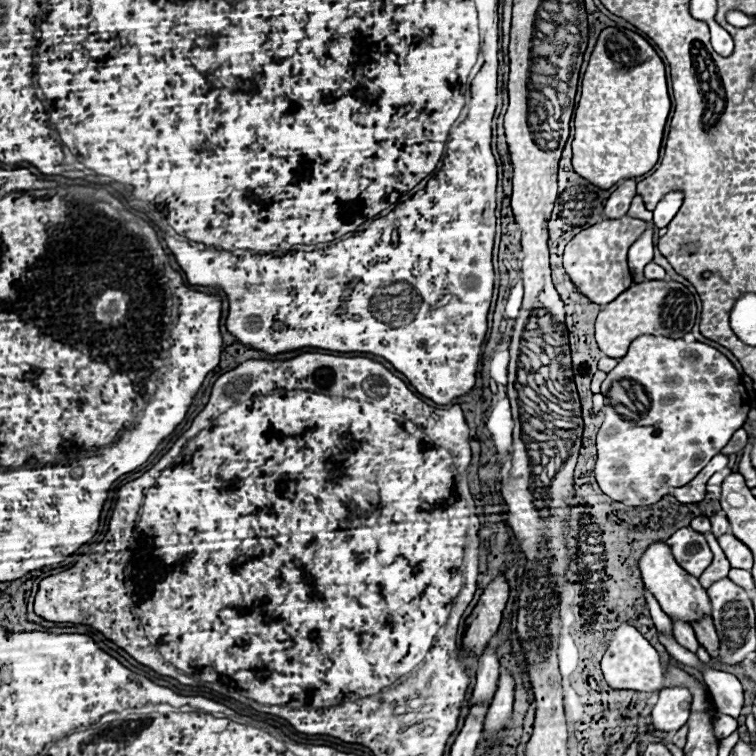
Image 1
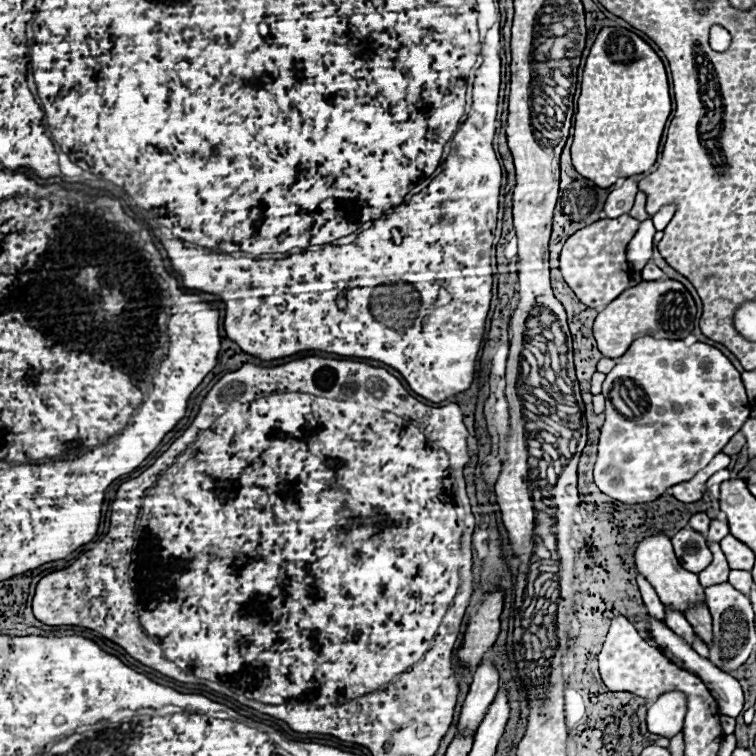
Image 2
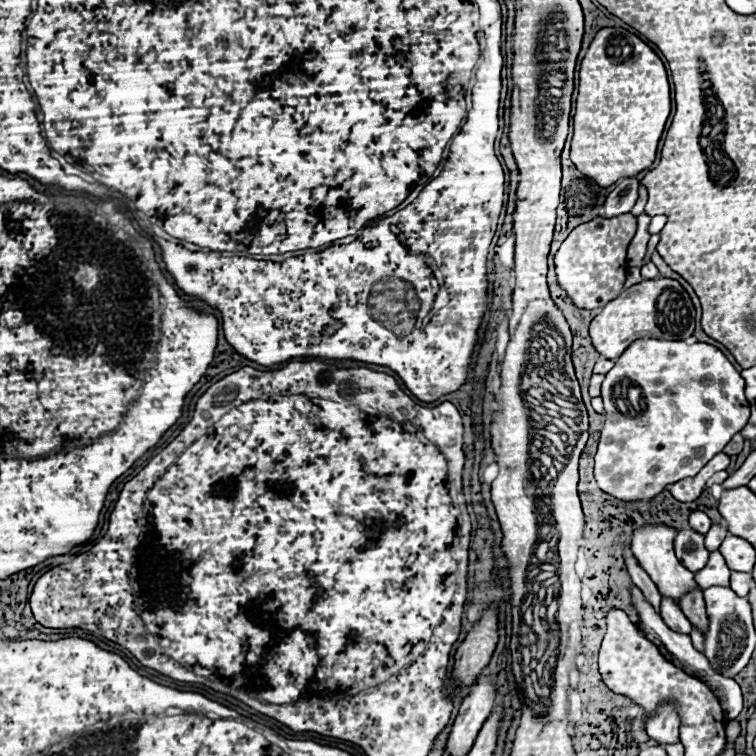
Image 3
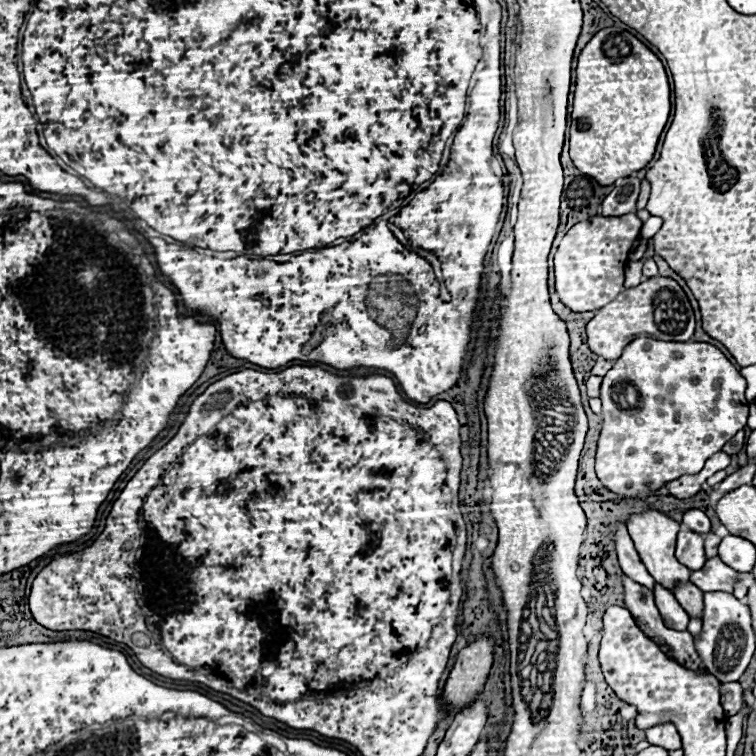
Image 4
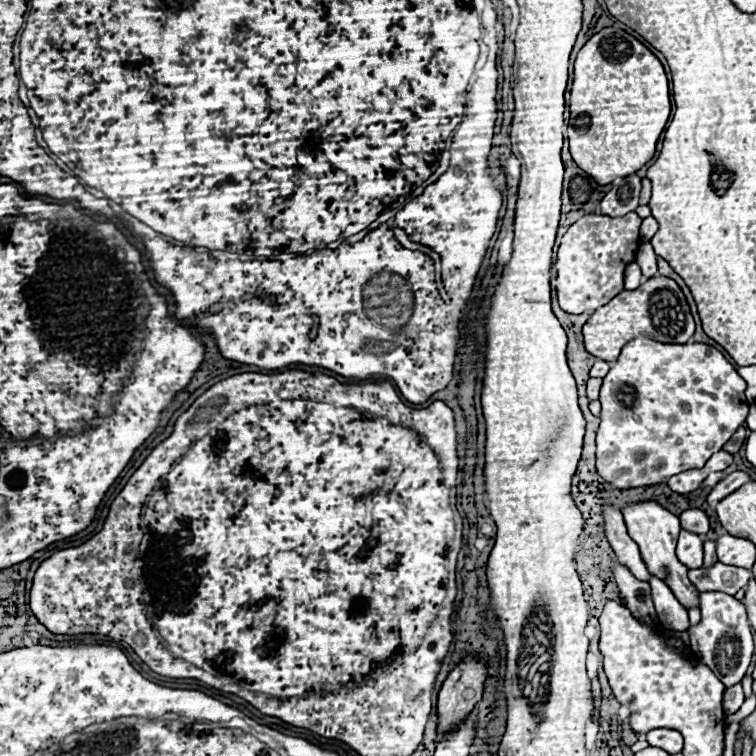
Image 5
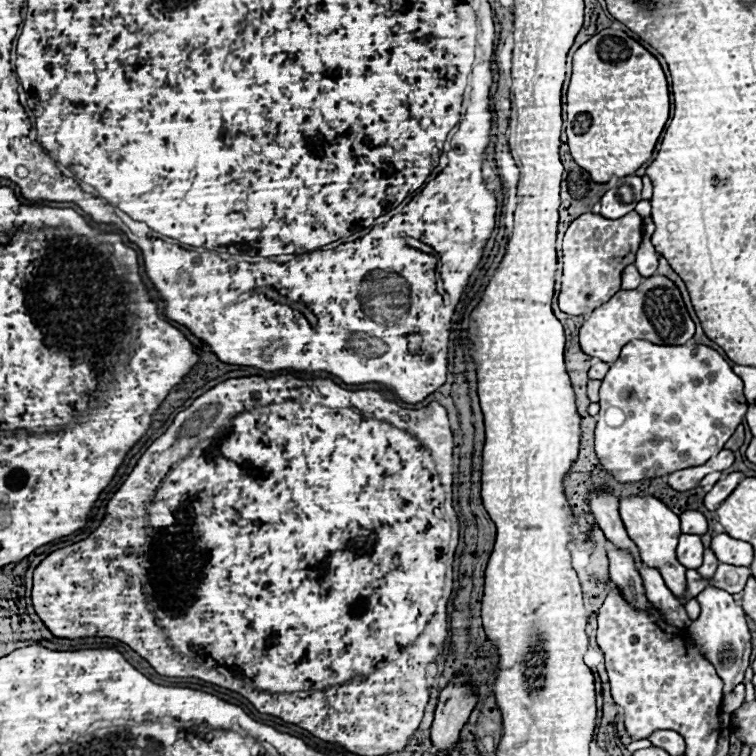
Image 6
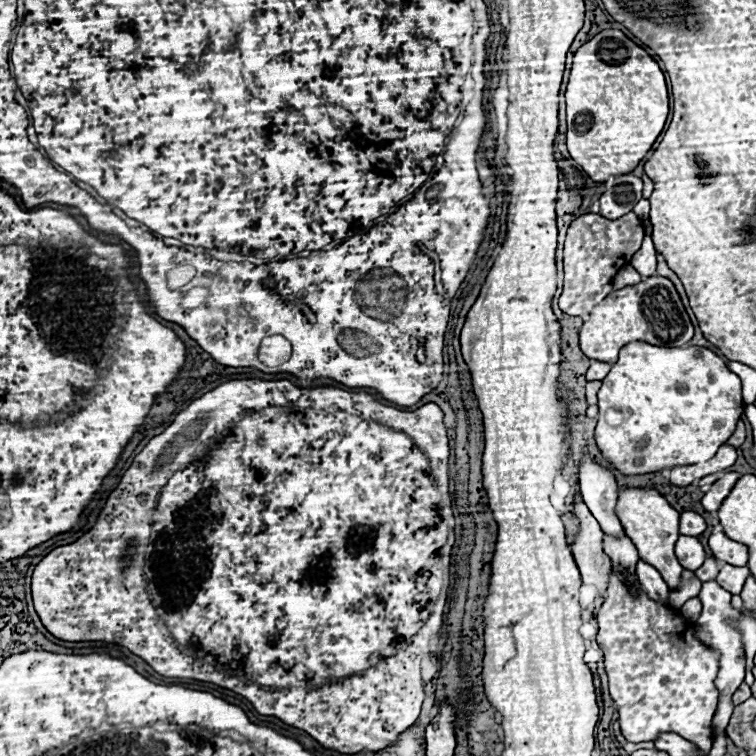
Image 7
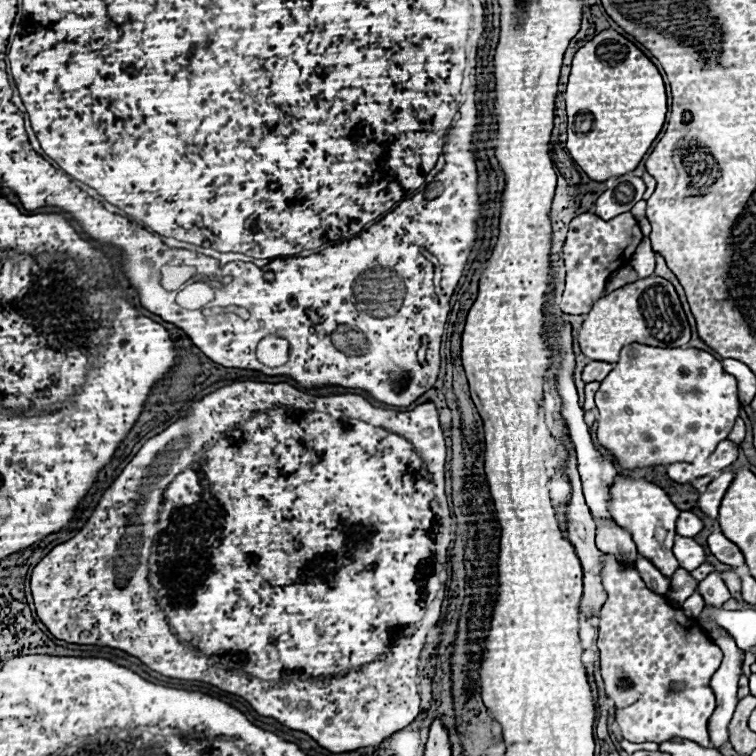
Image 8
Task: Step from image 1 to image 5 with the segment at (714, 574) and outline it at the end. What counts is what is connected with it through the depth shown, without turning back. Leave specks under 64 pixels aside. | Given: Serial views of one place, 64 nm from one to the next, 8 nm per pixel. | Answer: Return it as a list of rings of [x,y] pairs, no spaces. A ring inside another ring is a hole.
[[[716,562],[710,570],[700,570],[700,568],[688,570],[688,578],[698,592],[720,590],[720,592],[736,594],[740,588],[748,584],[752,574],[746,568],[736,568],[736,566]]]

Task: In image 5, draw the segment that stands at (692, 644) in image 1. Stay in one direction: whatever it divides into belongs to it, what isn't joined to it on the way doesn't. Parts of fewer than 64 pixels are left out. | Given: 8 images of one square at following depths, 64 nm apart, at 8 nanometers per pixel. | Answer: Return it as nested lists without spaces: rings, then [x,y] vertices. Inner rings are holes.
[[[650,574],[650,590],[652,590],[652,600],[654,600],[654,608],[658,612],[660,624],[668,630],[688,630],[690,622],[688,622],[688,612],[686,608],[682,608],[682,604],[676,600],[676,596],[672,594],[672,590],[666,586],[664,580],[660,580],[658,576]]]

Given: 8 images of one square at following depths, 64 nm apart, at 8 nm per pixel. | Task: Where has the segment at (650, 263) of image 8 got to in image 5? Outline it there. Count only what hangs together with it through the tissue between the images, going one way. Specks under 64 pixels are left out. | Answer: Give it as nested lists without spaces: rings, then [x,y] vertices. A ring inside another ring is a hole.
[[[650,240],[640,244],[640,250],[638,250],[638,256],[636,256],[636,262],[638,262],[638,266],[640,266],[644,278],[656,276],[656,272],[658,272],[658,270],[656,270],[656,254],[654,254],[654,248],[652,248]]]

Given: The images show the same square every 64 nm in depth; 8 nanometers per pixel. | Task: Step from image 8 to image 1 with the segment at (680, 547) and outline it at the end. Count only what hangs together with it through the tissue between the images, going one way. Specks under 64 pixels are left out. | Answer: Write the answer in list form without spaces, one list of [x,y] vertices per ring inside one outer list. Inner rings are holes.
[[[680,528],[670,538],[668,544],[676,562],[690,572],[692,576],[700,576],[706,566],[712,562],[712,552],[706,544],[706,538],[692,528]]]

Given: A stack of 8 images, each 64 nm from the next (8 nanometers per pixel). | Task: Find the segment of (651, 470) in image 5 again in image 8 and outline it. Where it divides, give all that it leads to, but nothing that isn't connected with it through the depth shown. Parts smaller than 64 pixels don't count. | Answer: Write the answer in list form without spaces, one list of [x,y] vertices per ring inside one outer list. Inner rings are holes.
[[[630,344],[630,346],[622,348],[620,360],[616,362],[614,370],[606,376],[606,380],[602,380],[602,386],[596,392],[596,406],[600,410],[600,416],[598,416],[598,442],[616,456],[616,460],[618,460],[618,464],[622,468],[628,468],[628,470],[644,468],[644,466],[656,466],[656,464],[702,462],[702,460],[706,460],[714,452],[716,444],[720,440],[726,440],[726,436],[730,434],[730,430],[734,426],[734,420],[738,418],[738,412],[740,412],[736,378],[732,374],[724,372],[720,360],[716,360],[712,354],[696,350],[696,348],[686,348],[686,350],[684,348],[654,348],[654,346],[644,346],[644,344]]]

